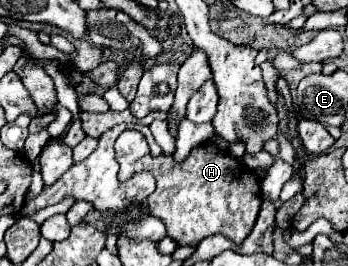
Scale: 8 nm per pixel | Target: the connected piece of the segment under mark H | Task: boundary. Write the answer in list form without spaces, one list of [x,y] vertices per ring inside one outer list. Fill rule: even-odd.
[[[125,130],[115,142],[115,154],[121,166],[121,180],[127,180],[141,170],[151,170],[155,174],[157,190],[147,198],[151,216],[163,220],[169,236],[181,246],[197,246],[205,236],[211,234],[225,234],[227,238],[239,242],[245,240],[251,232],[261,208],[261,180],[245,164],[229,156],[227,150],[205,142],[195,146],[183,162],[175,162],[173,156],[167,154],[151,158],[143,134]]]

